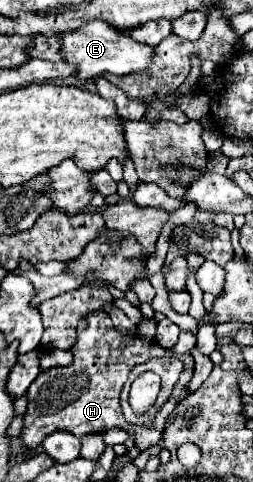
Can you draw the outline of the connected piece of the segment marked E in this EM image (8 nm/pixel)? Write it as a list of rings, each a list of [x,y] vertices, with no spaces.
[[[100,19],[84,21],[82,27],[72,29],[72,31],[62,31],[62,33],[58,33],[58,37],[60,37],[62,61],[76,65],[76,77],[82,83],[94,79],[102,73],[128,75],[134,71],[142,71],[142,69],[146,69],[146,65],[150,65],[152,55],[154,55],[154,47],[134,41],[126,33],[120,33],[118,29],[106,25]]]

